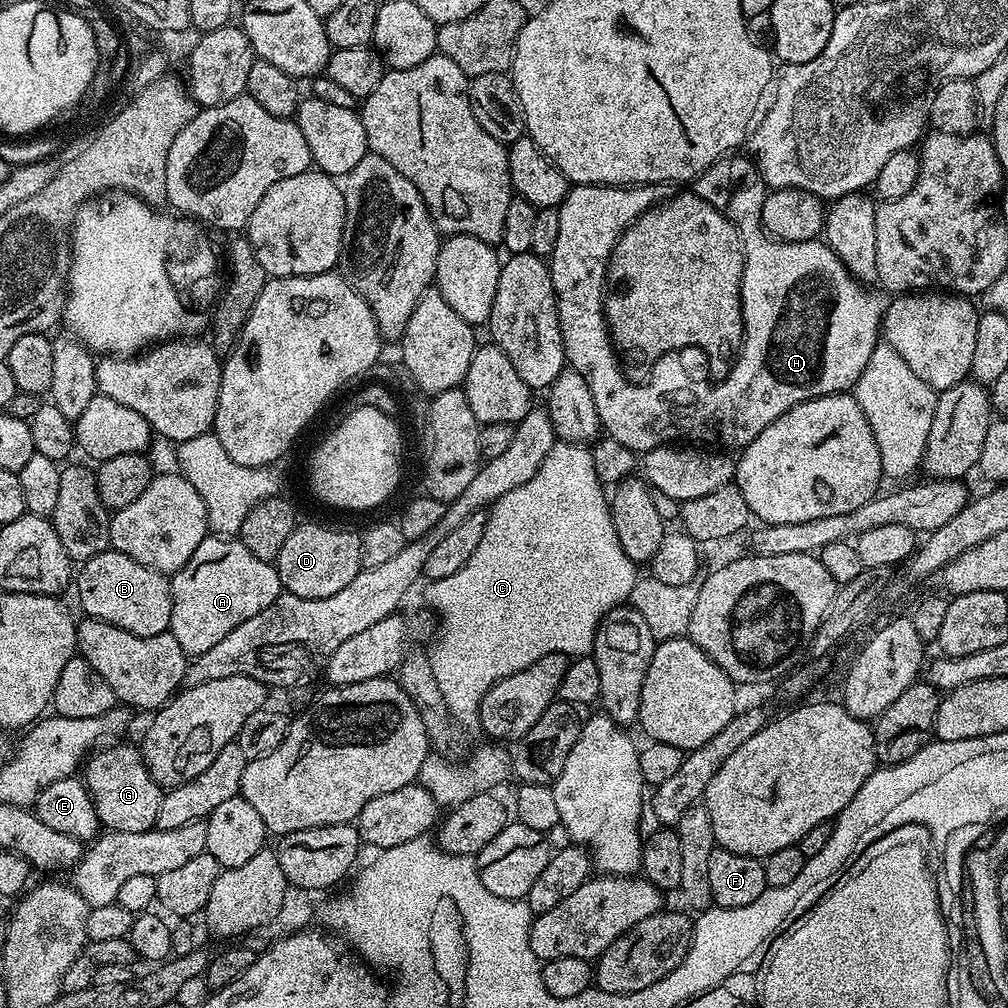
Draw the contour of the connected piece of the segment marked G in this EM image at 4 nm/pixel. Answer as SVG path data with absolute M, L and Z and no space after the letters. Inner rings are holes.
M112 742L93 751L82 765L82 779L92 795L101 825L110 832L142 834L156 827L164 792L144 764L144 753L132 744Z

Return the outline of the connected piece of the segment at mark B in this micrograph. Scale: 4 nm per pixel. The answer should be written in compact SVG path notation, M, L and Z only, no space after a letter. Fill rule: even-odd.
M111 550L98 554L94 558L83 561L74 576L74 589L80 595L80 604L84 607L85 617L110 622L122 630L130 630L130 634L153 636L170 629L172 613L172 585L169 577L163 572L155 572L142 562L134 562L134 558L126 558L126 554Z

